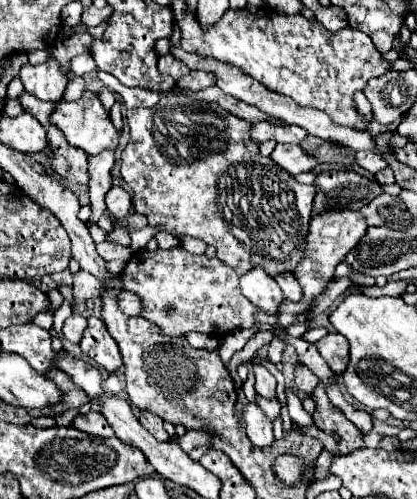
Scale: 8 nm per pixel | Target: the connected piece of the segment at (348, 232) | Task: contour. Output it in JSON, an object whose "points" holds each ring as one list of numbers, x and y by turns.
{"points":[[323,211,319,215,315,215,311,219,309,225,309,235,307,235,307,247,303,253,303,261,297,265,295,269,295,279,299,281,301,289,303,289,303,299,301,303,291,303,285,301,279,311,287,311,287,313,305,313,311,305,311,301,327,287,327,283,333,279,335,275,335,267,339,261,345,259,345,255,361,241,361,237,367,231,367,223,361,211]]}

